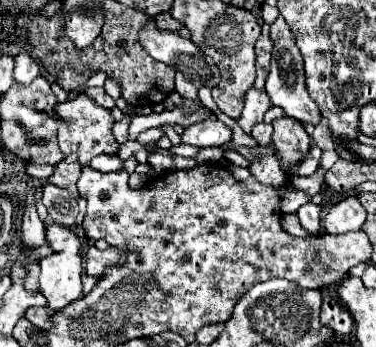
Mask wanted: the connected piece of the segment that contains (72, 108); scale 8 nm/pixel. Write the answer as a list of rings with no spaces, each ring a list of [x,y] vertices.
[[[76,95],[74,99],[66,101],[66,103],[56,103],[56,115],[66,121],[66,125],[62,125],[58,129],[58,141],[60,141],[60,149],[64,153],[64,157],[68,157],[70,153],[78,155],[78,161],[82,161],[82,165],[86,165],[84,161],[90,161],[96,155],[114,155],[118,151],[116,139],[112,135],[112,125],[114,125],[114,117],[110,115],[108,109],[96,105],[94,99],[90,99],[88,95]]]

